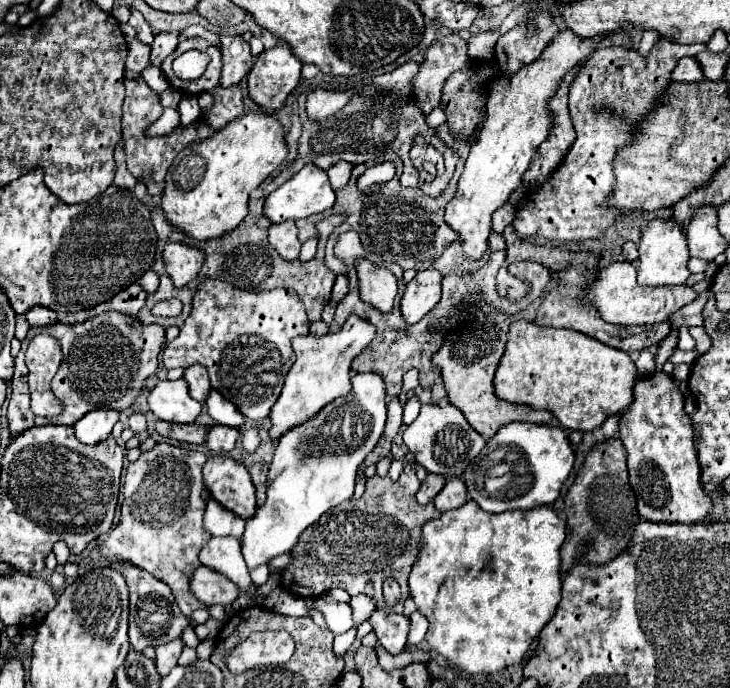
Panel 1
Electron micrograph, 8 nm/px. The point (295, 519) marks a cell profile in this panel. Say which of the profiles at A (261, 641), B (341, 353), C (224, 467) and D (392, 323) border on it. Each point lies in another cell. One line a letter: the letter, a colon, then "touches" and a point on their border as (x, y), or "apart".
A: apart
B: touches (310, 417)
C: touches (254, 513)
D: touches (383, 379)

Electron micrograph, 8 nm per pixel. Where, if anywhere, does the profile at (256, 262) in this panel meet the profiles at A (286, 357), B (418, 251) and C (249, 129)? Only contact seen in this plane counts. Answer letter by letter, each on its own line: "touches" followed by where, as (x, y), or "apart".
A: touches (297, 295)
B: touches (325, 248)
C: touches (217, 236)

